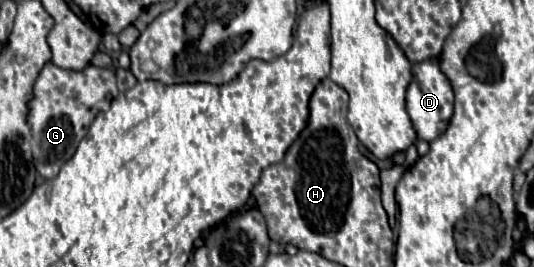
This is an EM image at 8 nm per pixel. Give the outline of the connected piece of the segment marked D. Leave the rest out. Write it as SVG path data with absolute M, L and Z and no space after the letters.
M435 61L413 63L413 79L407 87L407 113L411 117L417 139L433 141L435 137L439 137L447 127L451 111L453 111L451 83L447 83L447 77L439 71L439 65Z

